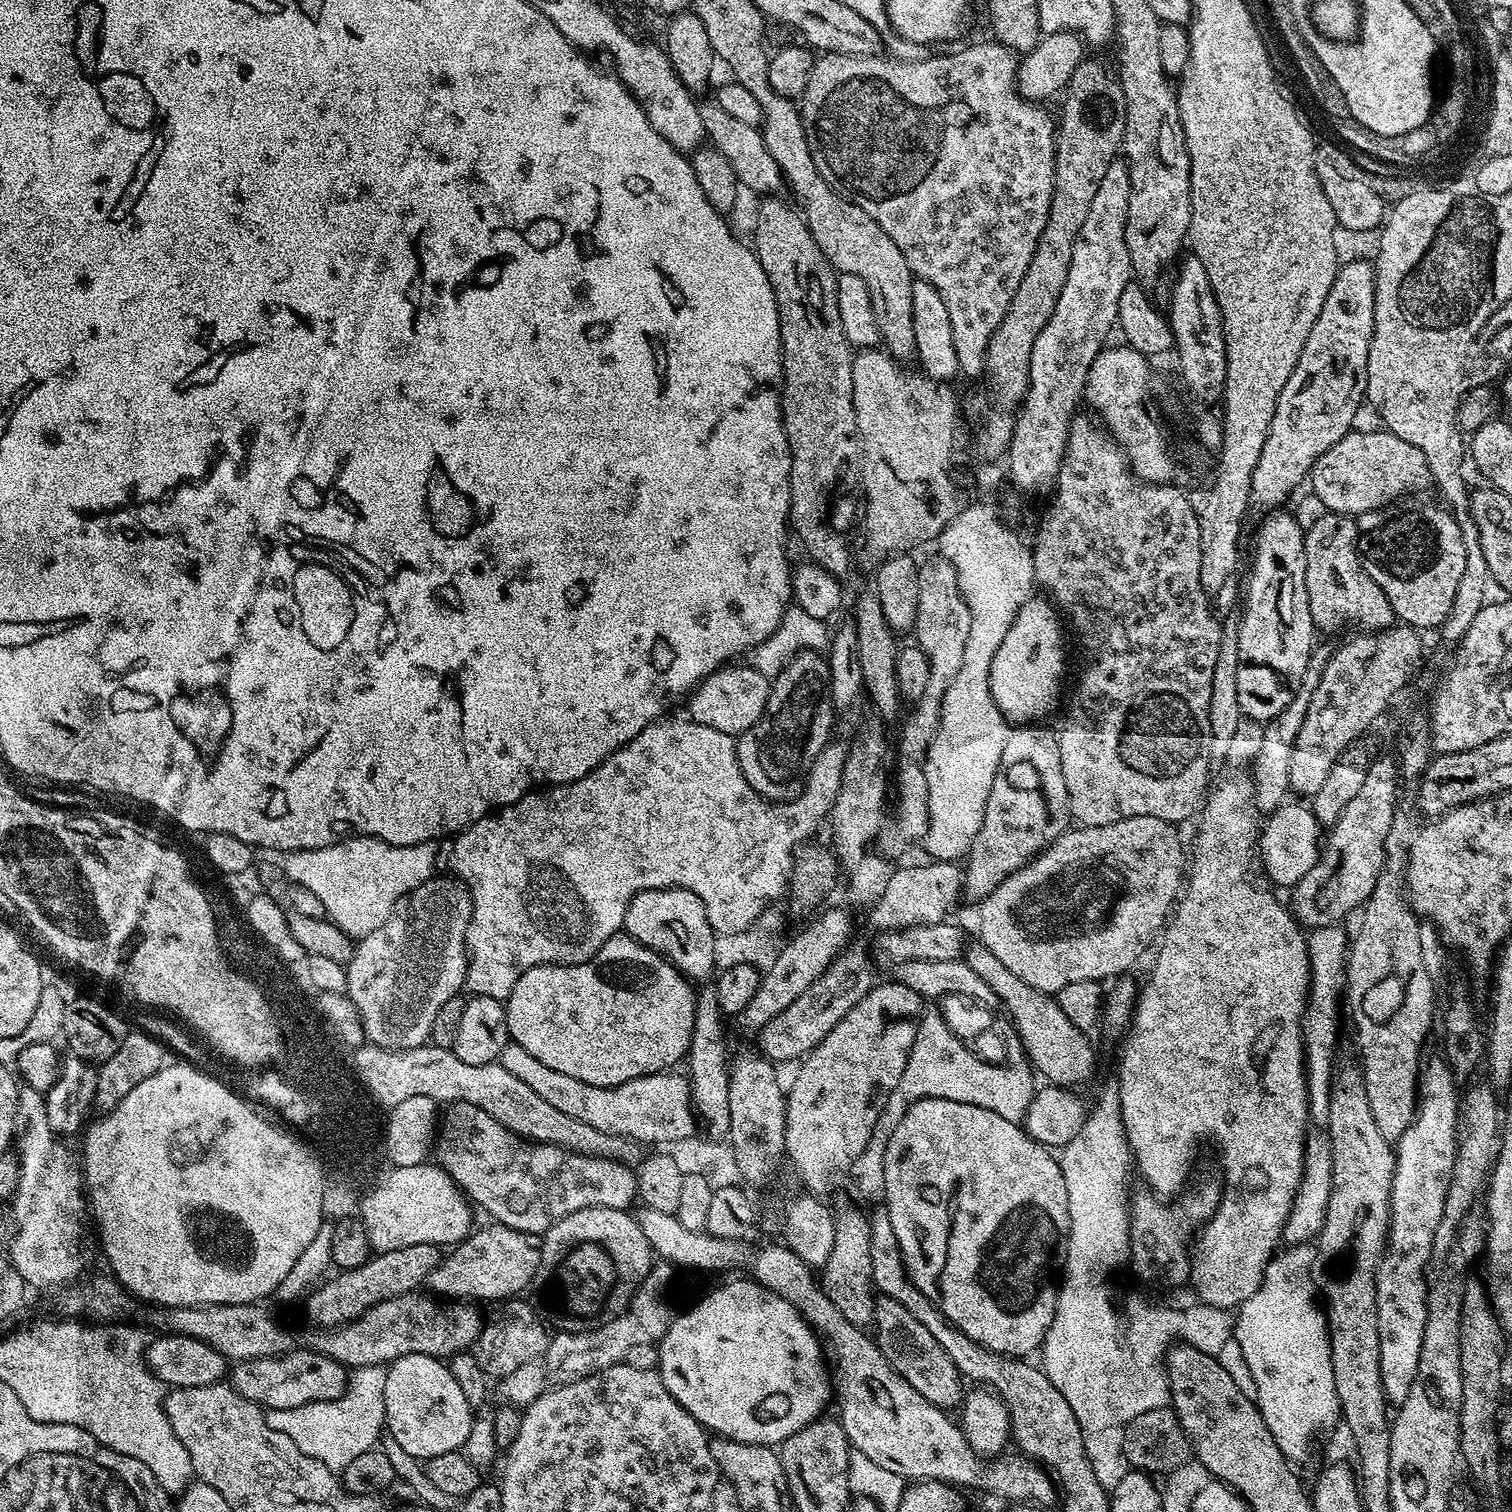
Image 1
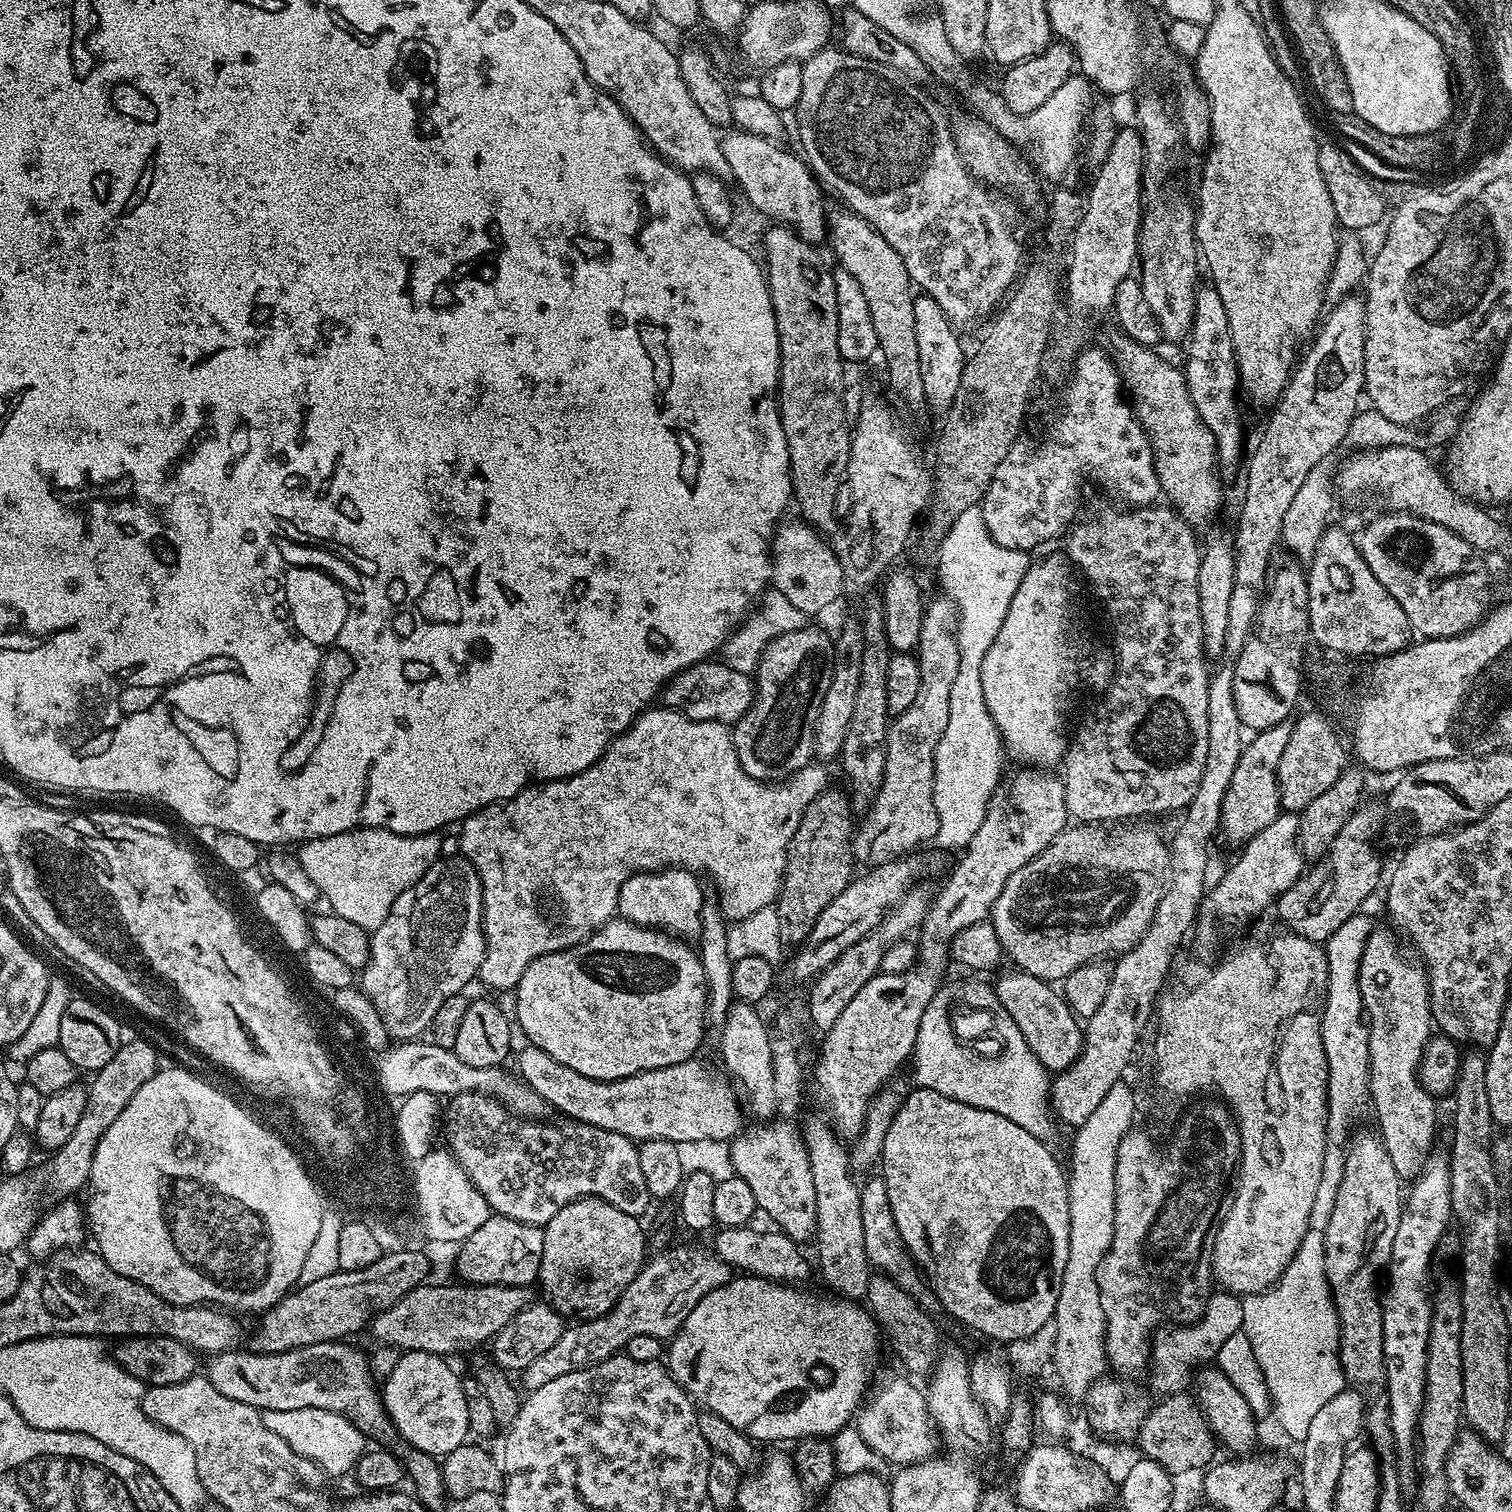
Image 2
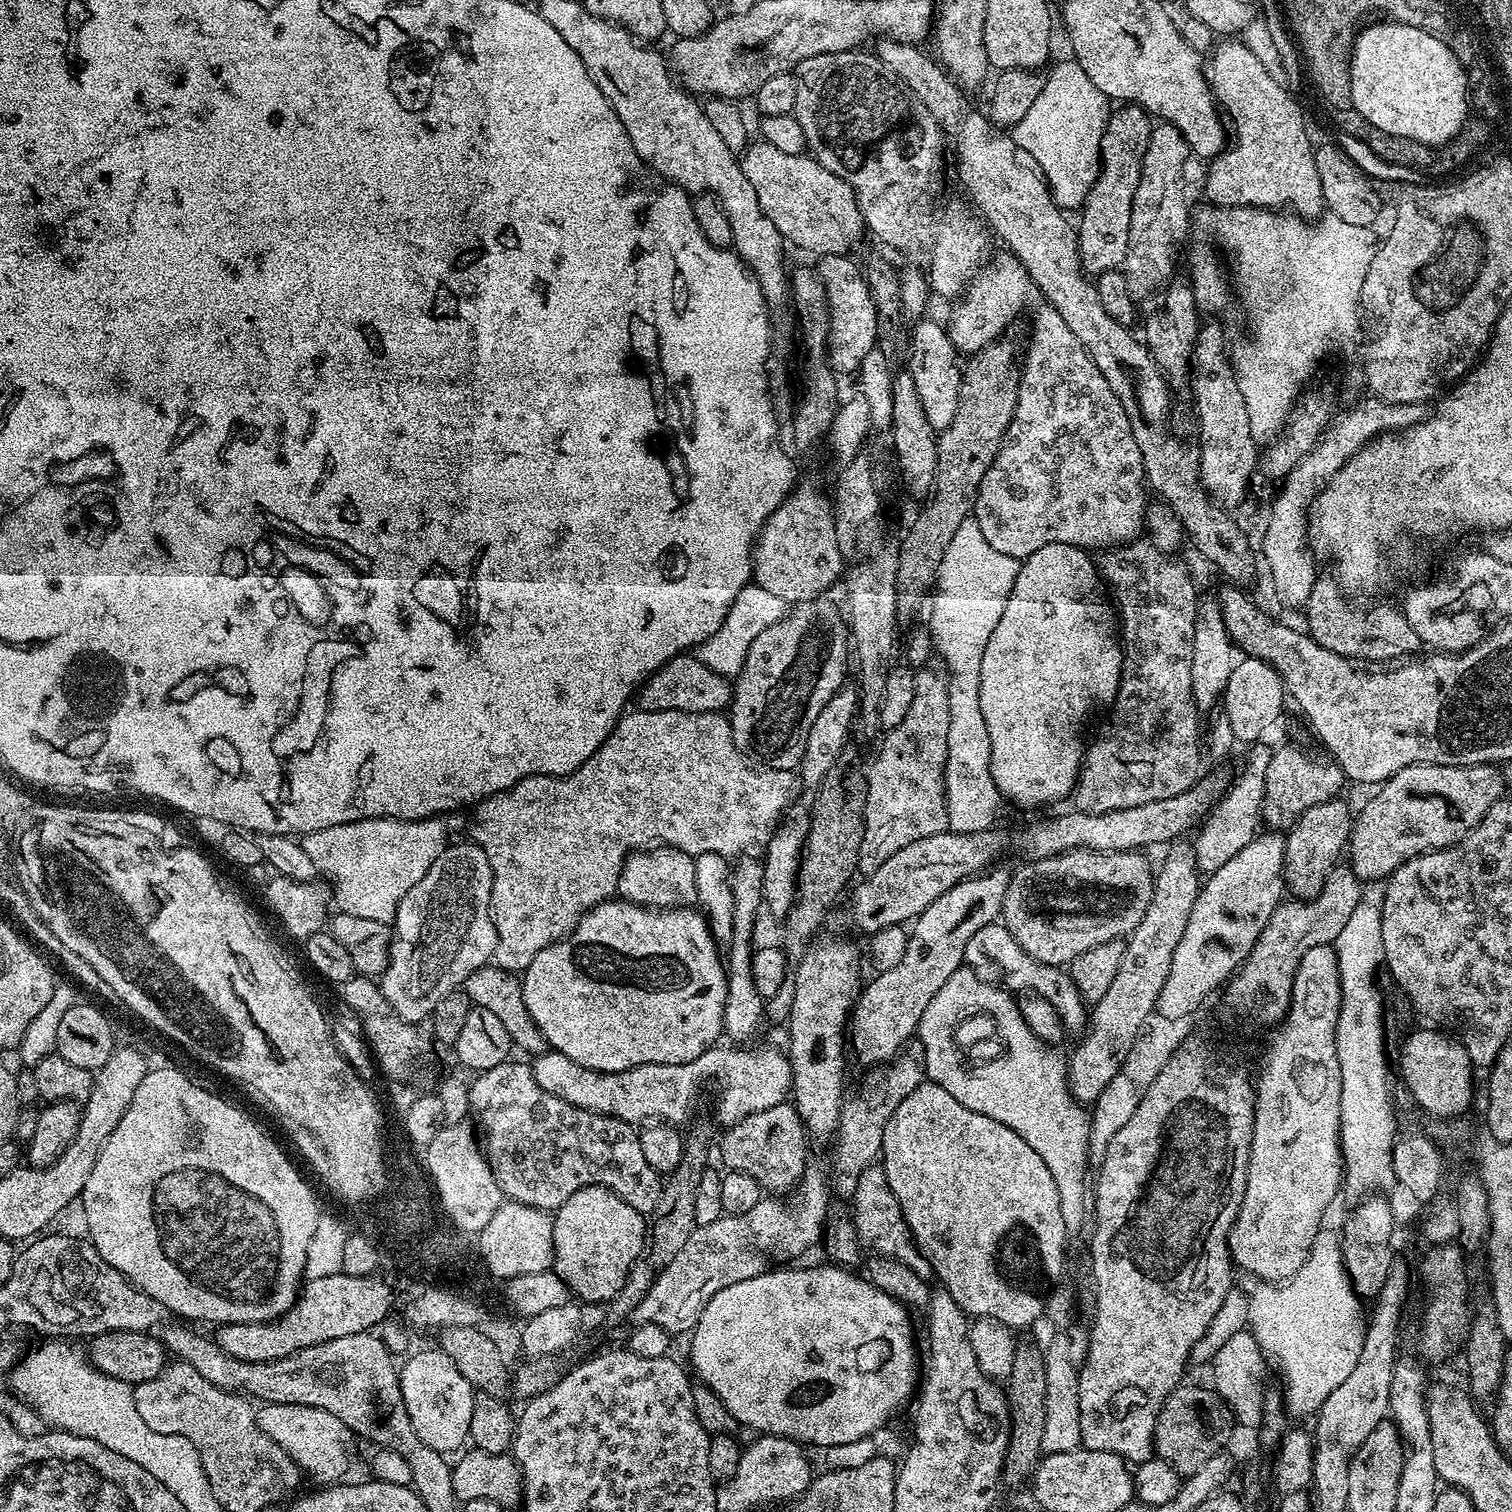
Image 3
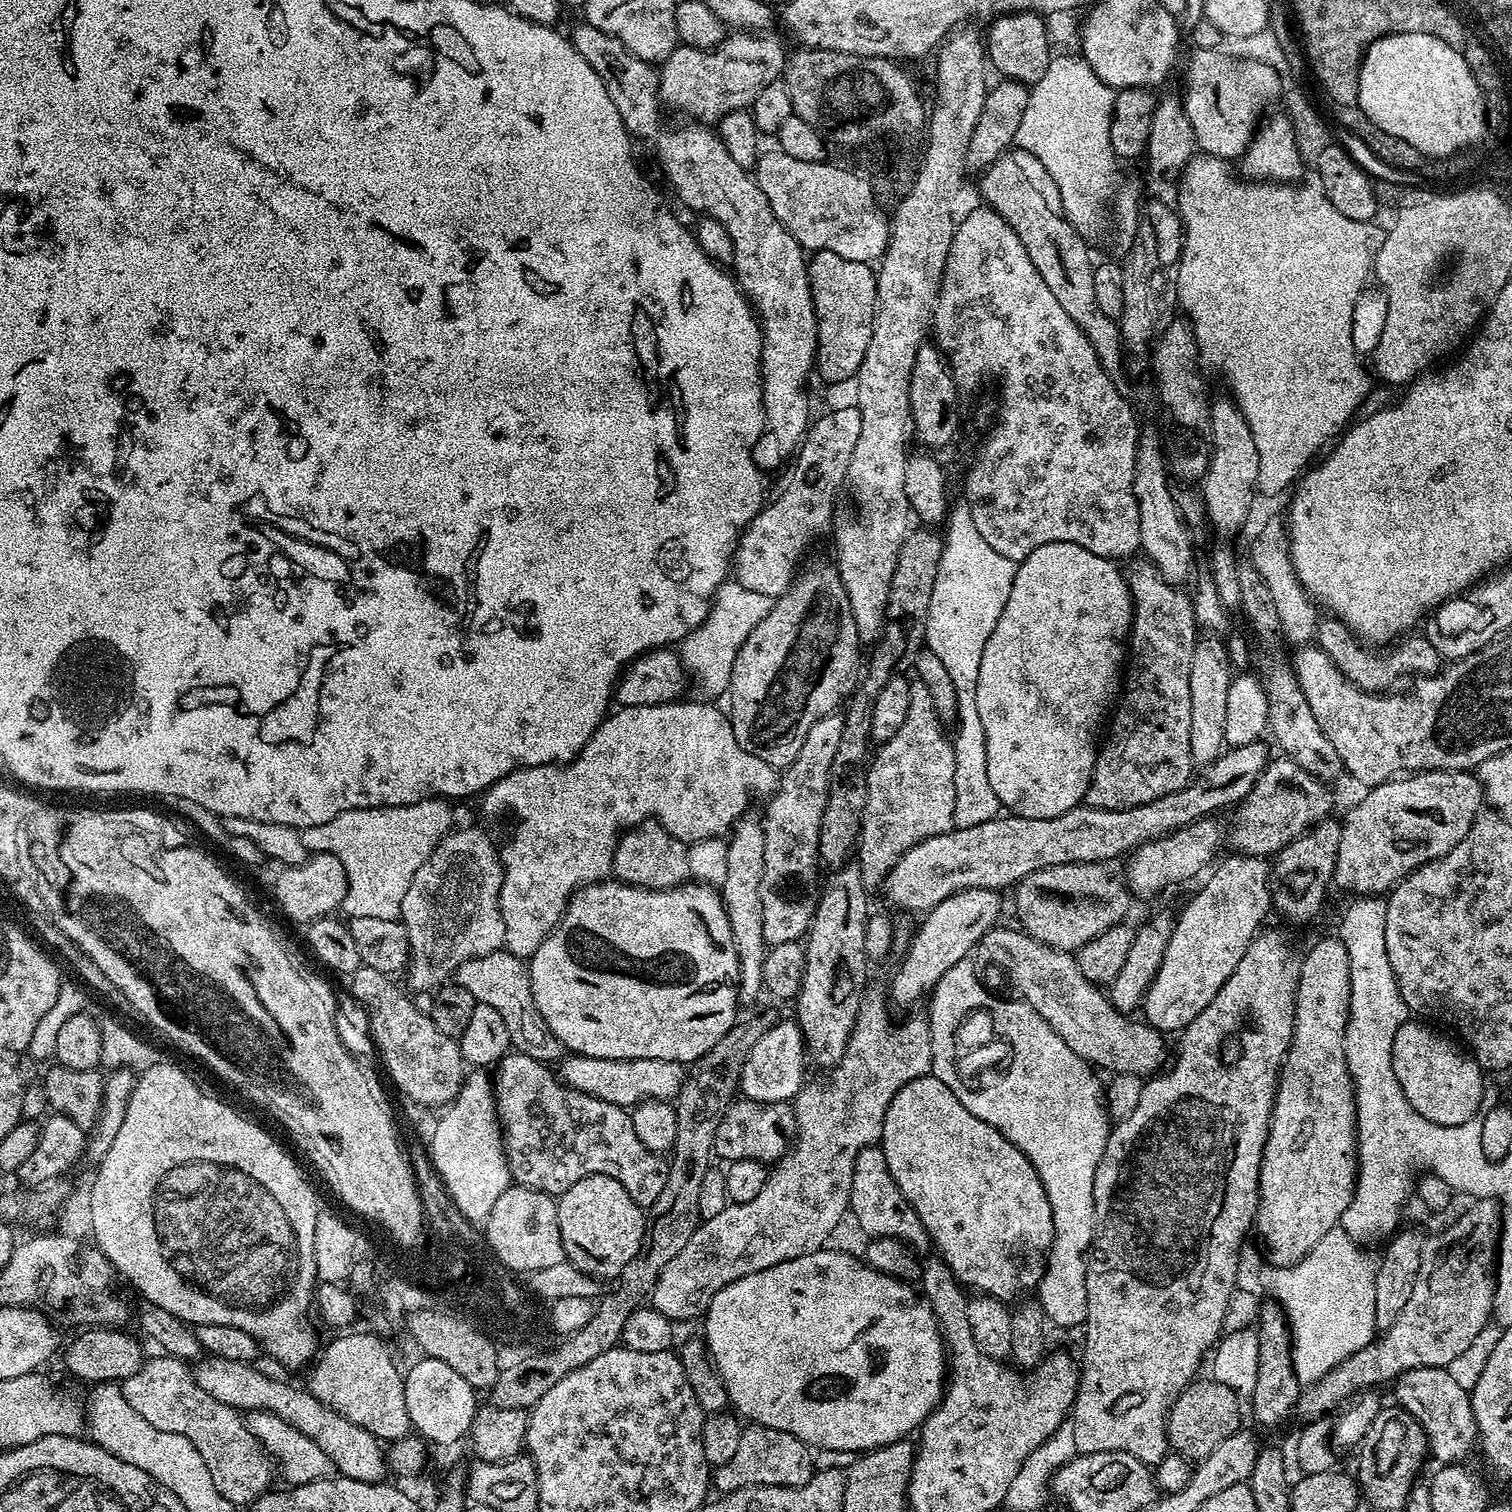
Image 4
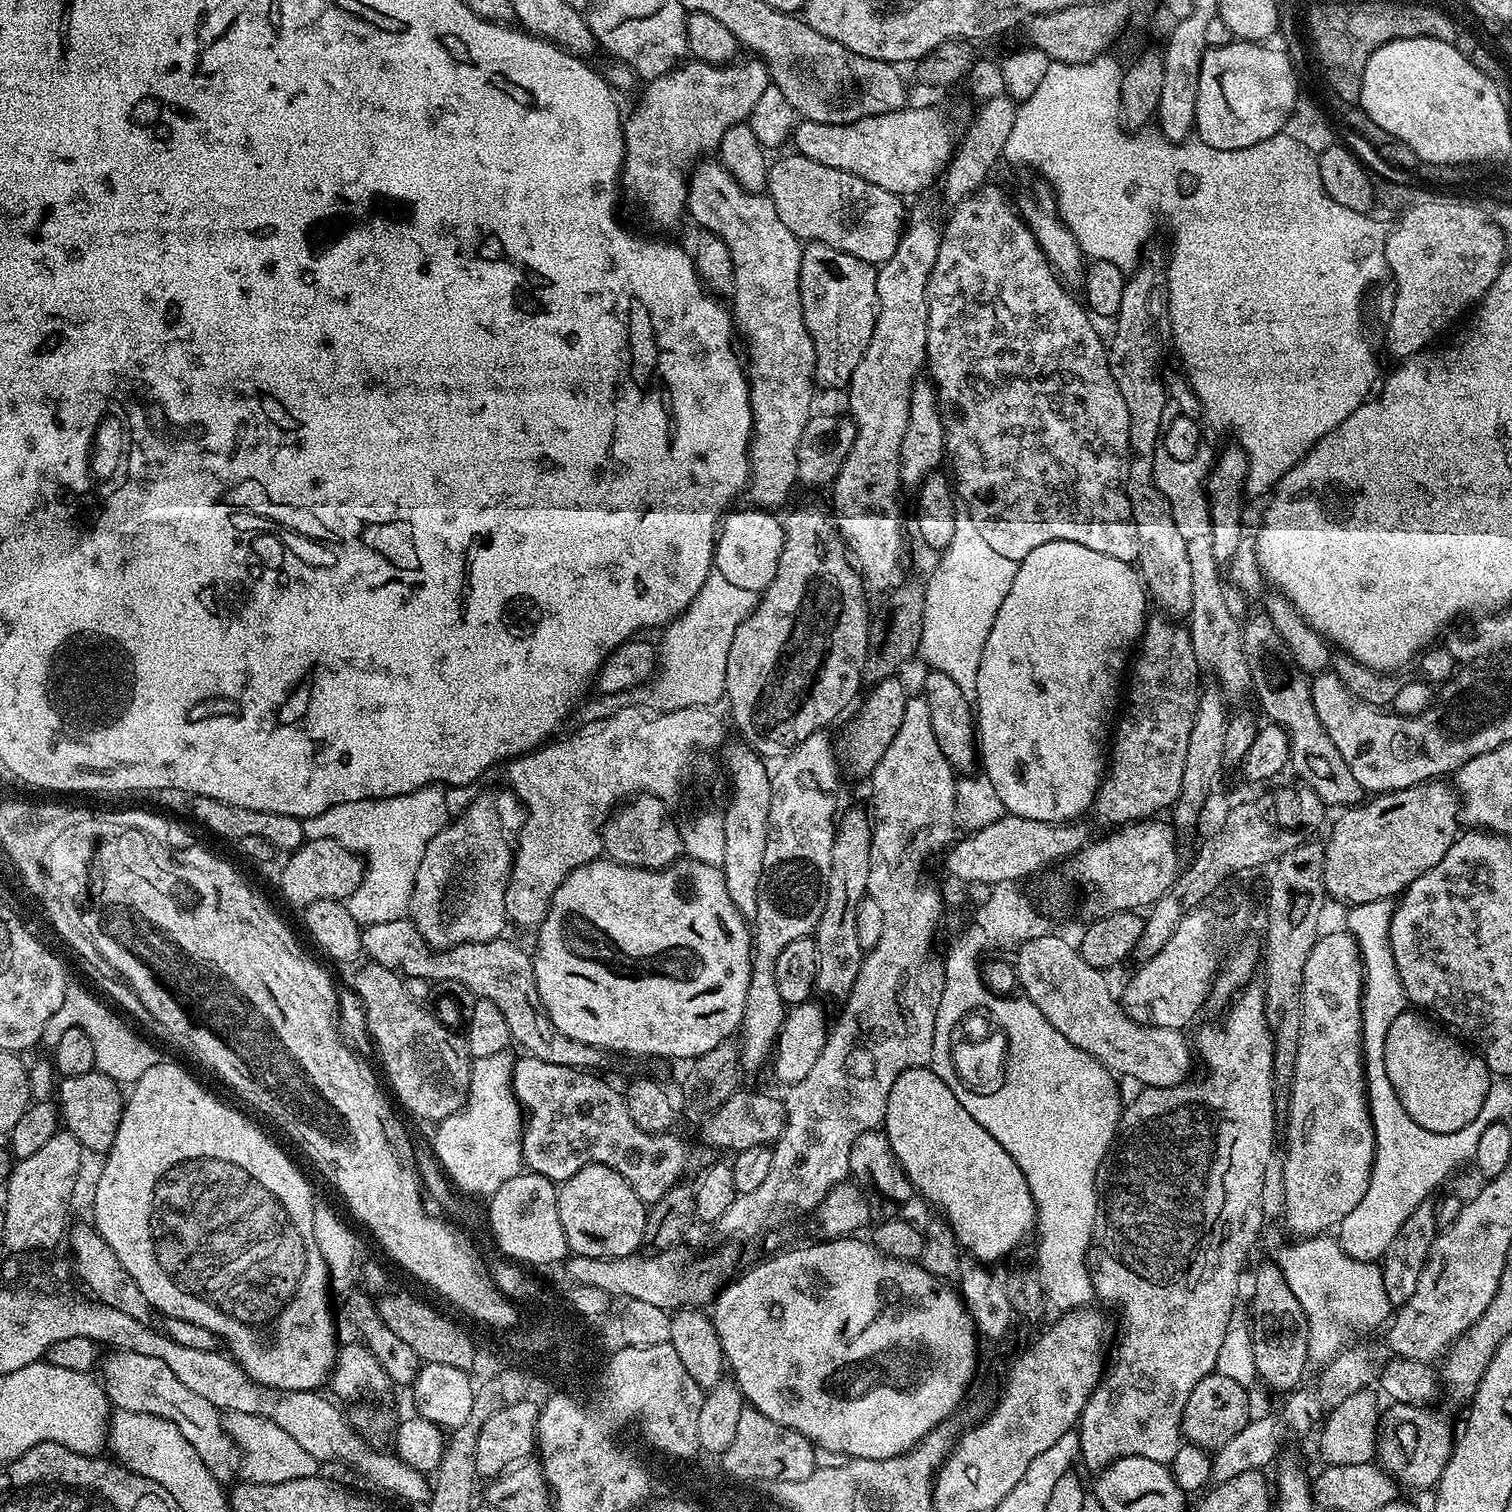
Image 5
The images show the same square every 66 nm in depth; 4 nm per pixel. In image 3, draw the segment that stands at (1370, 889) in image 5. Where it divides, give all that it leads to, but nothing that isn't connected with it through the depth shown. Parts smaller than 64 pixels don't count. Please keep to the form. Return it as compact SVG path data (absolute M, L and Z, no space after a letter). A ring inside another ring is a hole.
M1415 764L1398 770L1373 791L1376 793L1365 802L1364 809L1355 813L1346 849L1352 872L1361 882L1384 882L1407 860L1449 848L1482 822L1504 791L1501 769L1491 764Z

